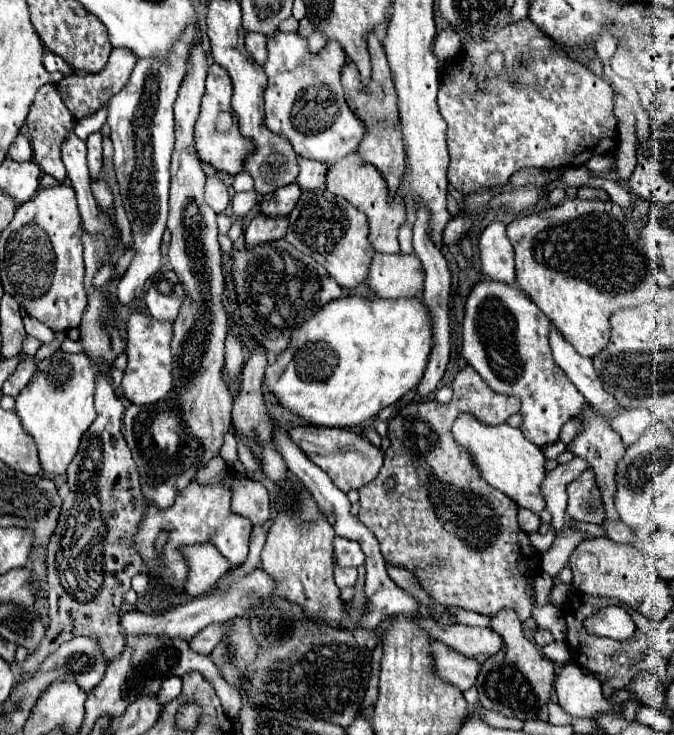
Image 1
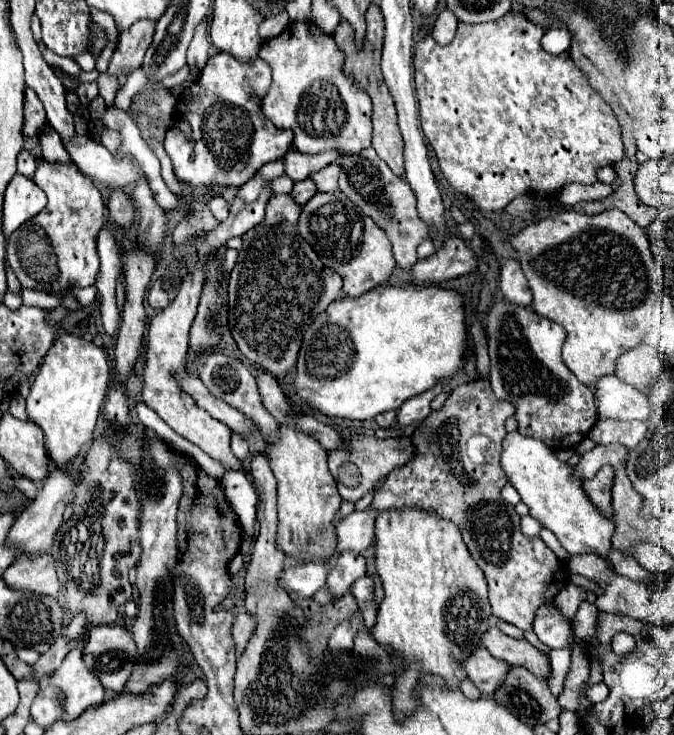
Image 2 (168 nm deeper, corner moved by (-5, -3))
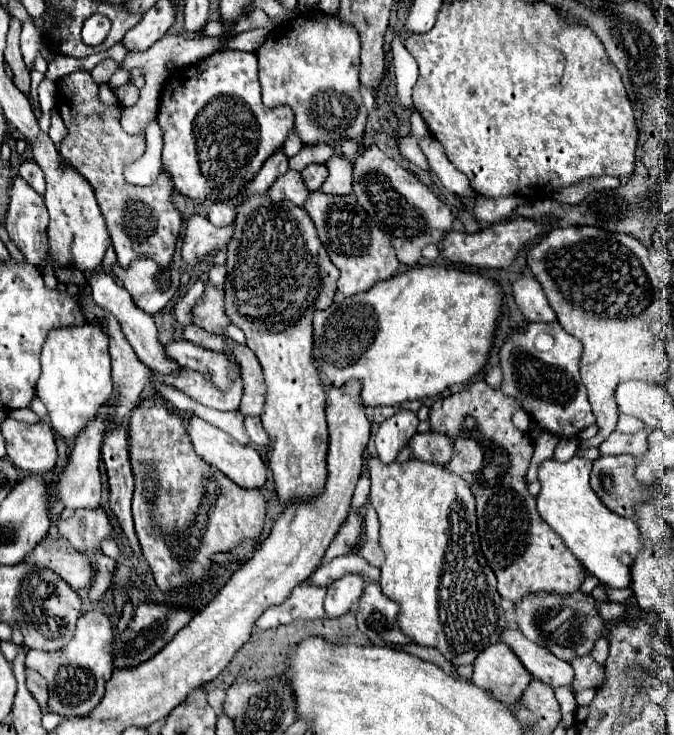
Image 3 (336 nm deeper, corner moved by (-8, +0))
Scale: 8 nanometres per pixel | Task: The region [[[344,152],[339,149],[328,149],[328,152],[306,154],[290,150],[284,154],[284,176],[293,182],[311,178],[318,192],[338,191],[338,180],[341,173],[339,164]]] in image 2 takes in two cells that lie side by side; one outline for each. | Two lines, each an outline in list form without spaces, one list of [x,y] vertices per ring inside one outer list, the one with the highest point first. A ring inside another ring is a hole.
[[[328,149],[328,152],[306,154],[296,150],[290,150],[284,154],[284,176],[288,176],[293,182],[311,178],[312,174],[323,169],[325,166],[340,162],[344,152],[339,149]]]
[[[338,162],[331,163],[317,173],[311,175],[311,180],[315,182],[318,192],[338,191],[338,180],[341,173],[341,166]]]

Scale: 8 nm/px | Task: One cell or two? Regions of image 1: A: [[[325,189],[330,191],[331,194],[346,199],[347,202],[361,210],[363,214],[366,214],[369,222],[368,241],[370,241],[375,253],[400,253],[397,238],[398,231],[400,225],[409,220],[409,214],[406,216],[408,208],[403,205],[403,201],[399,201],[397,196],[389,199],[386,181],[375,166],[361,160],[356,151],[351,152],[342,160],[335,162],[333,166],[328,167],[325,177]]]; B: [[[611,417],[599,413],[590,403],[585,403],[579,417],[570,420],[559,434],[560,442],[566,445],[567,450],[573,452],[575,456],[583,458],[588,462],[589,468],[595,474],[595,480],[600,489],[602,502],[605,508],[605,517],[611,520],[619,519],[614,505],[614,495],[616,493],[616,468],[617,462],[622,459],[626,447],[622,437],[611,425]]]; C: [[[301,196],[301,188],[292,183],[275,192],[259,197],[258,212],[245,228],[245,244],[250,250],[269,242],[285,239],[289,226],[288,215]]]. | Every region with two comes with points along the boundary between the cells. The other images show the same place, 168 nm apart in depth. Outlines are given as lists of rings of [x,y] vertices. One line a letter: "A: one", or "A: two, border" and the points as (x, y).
A: one
B: two, border (575, 418), (582, 424), (581, 430), (566, 445)
C: two, border (259, 215), (264, 214), (272, 218), (278, 216), (287, 217)

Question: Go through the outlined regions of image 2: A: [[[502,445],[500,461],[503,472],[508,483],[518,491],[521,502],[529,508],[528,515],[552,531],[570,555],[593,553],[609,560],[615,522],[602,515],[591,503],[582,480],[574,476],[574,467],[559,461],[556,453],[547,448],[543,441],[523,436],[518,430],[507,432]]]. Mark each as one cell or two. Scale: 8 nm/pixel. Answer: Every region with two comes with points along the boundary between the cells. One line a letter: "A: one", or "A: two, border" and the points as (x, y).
A: one

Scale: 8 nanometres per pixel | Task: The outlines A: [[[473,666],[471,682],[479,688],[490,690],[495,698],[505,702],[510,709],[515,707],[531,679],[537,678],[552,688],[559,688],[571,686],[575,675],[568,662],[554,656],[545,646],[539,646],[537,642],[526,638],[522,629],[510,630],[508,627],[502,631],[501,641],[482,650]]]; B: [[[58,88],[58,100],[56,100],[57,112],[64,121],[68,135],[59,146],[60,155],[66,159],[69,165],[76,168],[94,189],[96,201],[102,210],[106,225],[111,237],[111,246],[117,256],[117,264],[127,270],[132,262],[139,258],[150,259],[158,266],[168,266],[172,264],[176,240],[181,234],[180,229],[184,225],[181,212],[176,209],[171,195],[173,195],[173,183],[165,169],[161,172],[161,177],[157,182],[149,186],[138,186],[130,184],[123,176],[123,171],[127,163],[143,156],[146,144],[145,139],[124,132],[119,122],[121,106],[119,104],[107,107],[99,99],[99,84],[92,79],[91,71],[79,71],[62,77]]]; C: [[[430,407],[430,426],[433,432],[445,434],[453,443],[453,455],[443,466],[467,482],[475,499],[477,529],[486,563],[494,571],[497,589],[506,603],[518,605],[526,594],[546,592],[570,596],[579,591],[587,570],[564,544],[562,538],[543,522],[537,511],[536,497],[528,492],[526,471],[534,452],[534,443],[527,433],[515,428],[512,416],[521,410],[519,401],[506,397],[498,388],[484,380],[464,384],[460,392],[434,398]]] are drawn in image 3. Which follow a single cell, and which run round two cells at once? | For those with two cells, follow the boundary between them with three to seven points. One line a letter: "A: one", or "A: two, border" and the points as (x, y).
A: two, border (501, 641), (509, 647), (523, 667), (533, 677)
B: one
C: one

